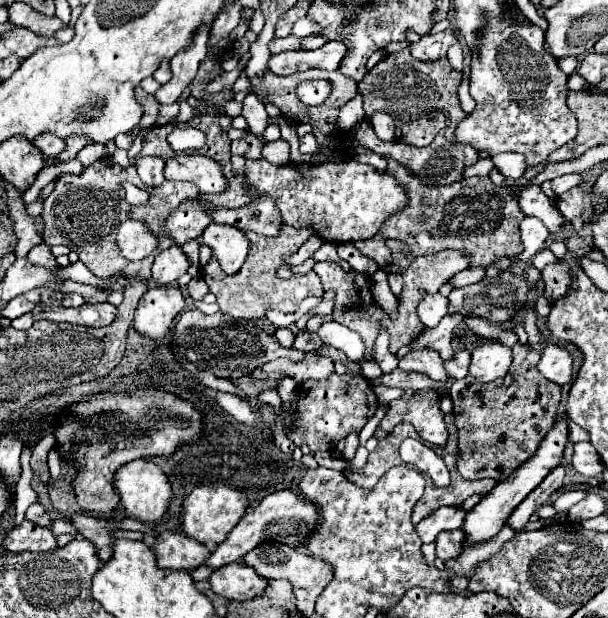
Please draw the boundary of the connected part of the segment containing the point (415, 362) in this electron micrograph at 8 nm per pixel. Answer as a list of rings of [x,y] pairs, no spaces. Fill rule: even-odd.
[[[415,350],[399,360],[399,368],[407,372],[423,372],[433,382],[439,384],[439,392],[445,392],[451,386],[451,376],[445,372],[443,360],[437,350]]]

